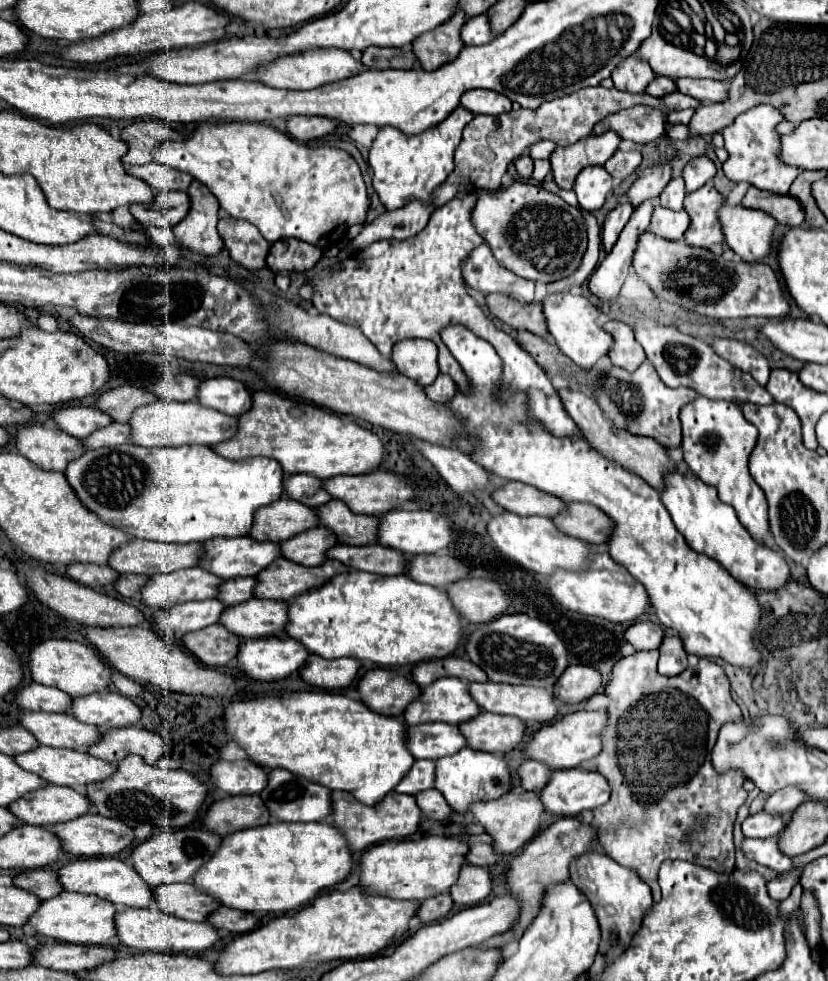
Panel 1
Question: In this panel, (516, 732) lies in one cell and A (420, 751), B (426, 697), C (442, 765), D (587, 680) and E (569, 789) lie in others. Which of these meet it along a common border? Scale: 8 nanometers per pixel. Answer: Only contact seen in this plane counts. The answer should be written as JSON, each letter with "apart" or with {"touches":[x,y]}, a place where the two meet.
{"A":{"touches":[461,734]},"B":{"touches":[470,718]},"C":{"touches":[483,751]},"D":"apart","E":"apart"}

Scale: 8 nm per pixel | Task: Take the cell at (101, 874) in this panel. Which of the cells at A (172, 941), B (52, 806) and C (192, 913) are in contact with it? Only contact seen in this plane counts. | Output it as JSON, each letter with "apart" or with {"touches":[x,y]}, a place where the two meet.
{"A":{"touches":[134,907]},"B":"apart","C":{"touches":[152,897]}}

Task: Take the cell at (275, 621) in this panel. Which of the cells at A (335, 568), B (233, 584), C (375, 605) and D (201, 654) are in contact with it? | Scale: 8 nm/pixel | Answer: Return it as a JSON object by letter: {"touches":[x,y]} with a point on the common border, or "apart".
{"A":{"touches":[270,599]},"B":{"touches":[240,602]},"C":{"touches":[286,618]},"D":{"touches":[228,630]}}

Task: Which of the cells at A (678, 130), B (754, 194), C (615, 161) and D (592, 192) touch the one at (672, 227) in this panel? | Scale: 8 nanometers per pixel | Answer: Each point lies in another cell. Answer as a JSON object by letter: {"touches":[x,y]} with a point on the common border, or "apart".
{"A":"apart","B":"apart","C":"apart","D":"apart"}

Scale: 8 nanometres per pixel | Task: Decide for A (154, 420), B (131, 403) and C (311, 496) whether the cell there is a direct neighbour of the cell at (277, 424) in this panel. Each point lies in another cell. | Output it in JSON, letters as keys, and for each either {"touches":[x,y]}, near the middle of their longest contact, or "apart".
{"A":{"touches":[231,437]},"B":"apart","C":{"touches":[305,473]}}

